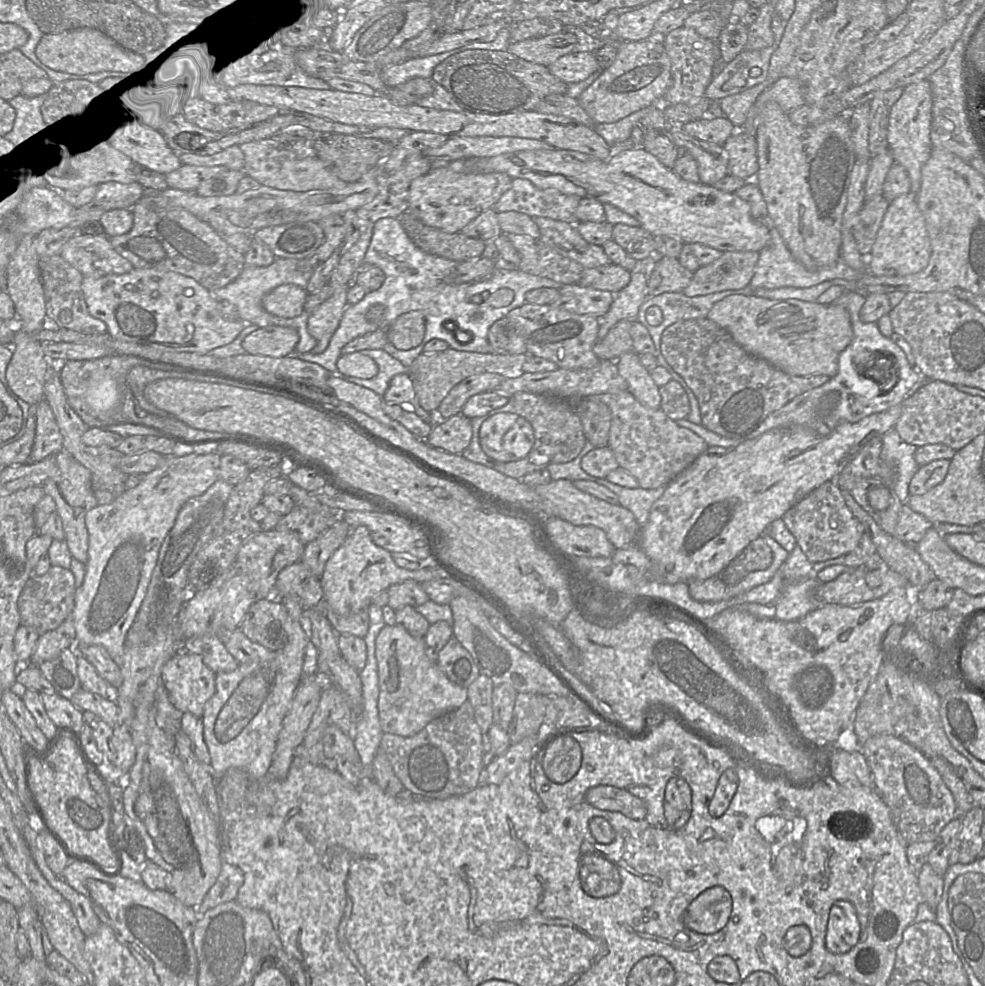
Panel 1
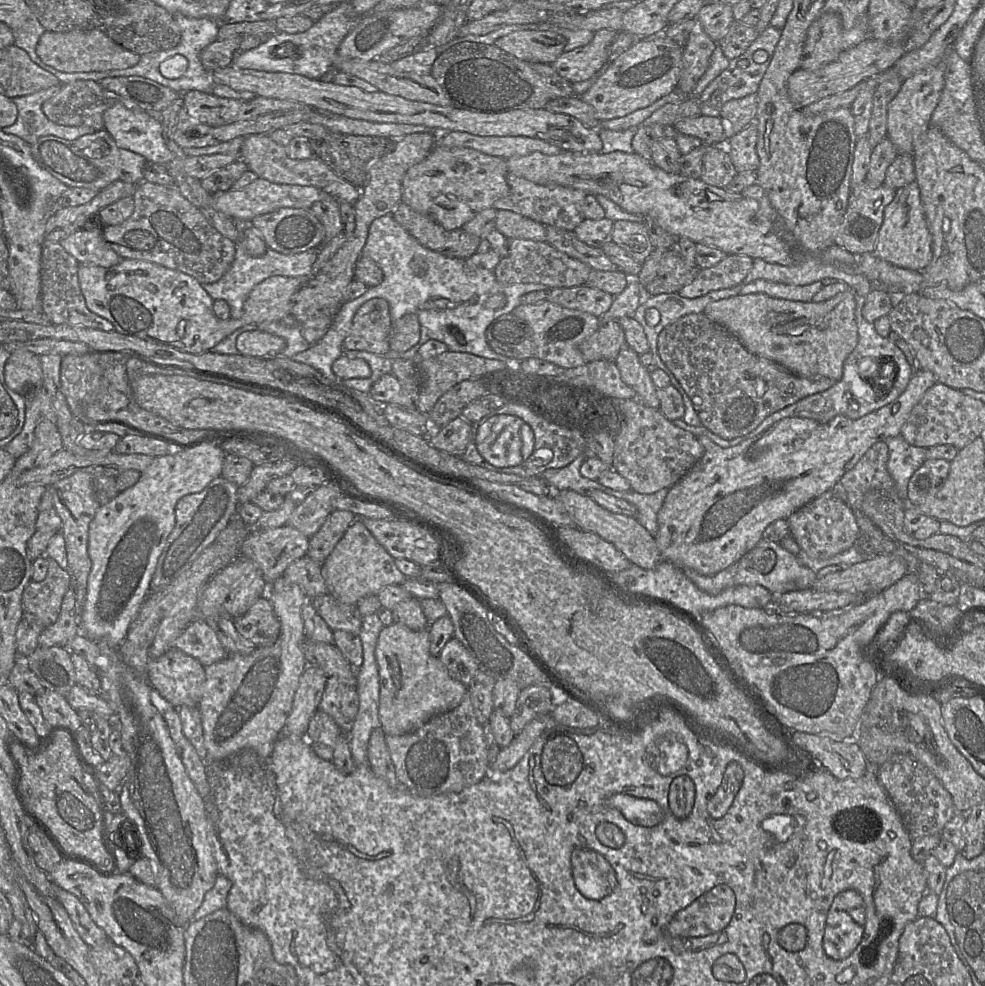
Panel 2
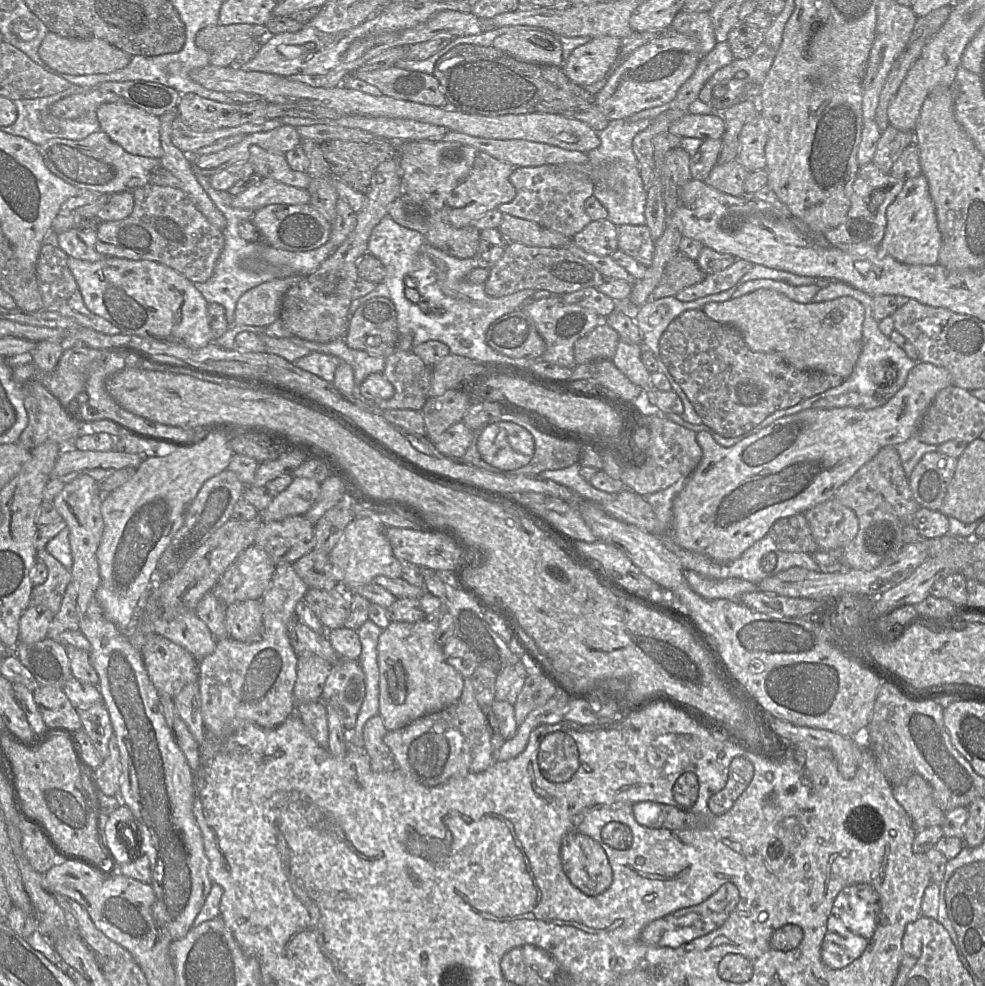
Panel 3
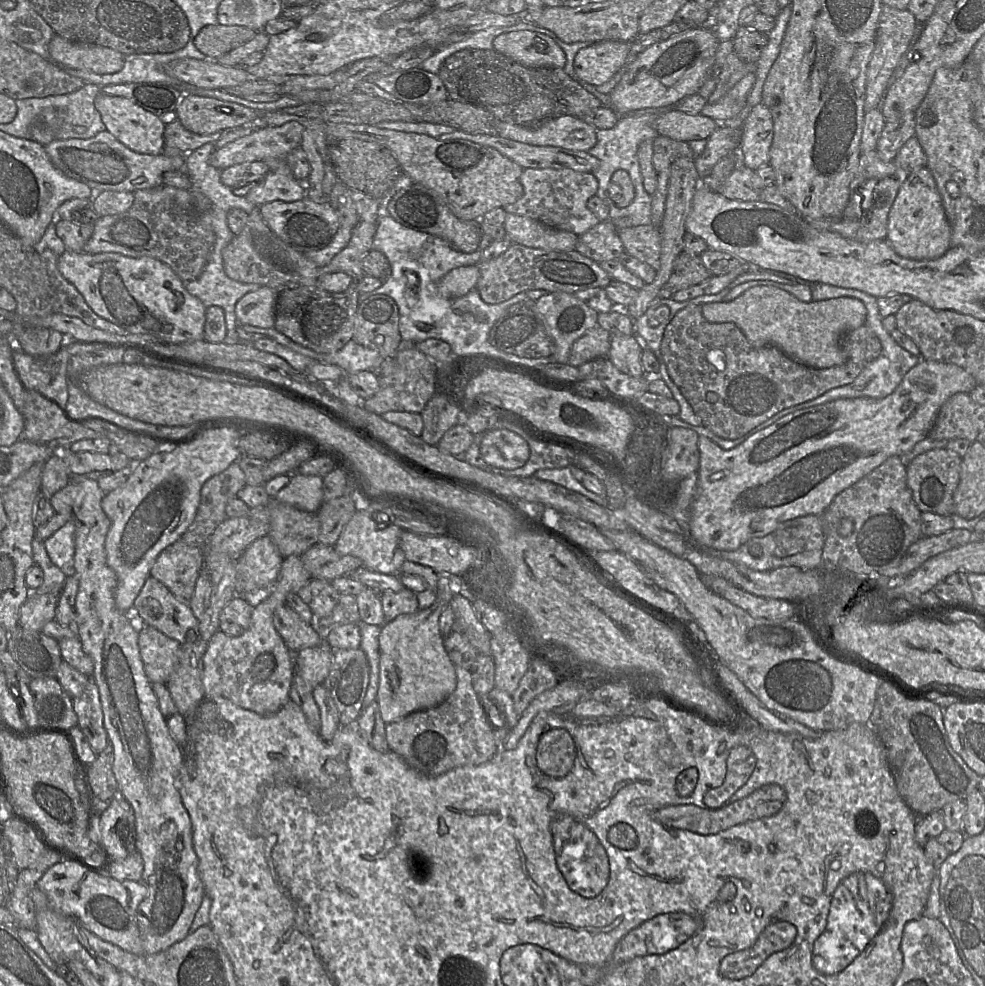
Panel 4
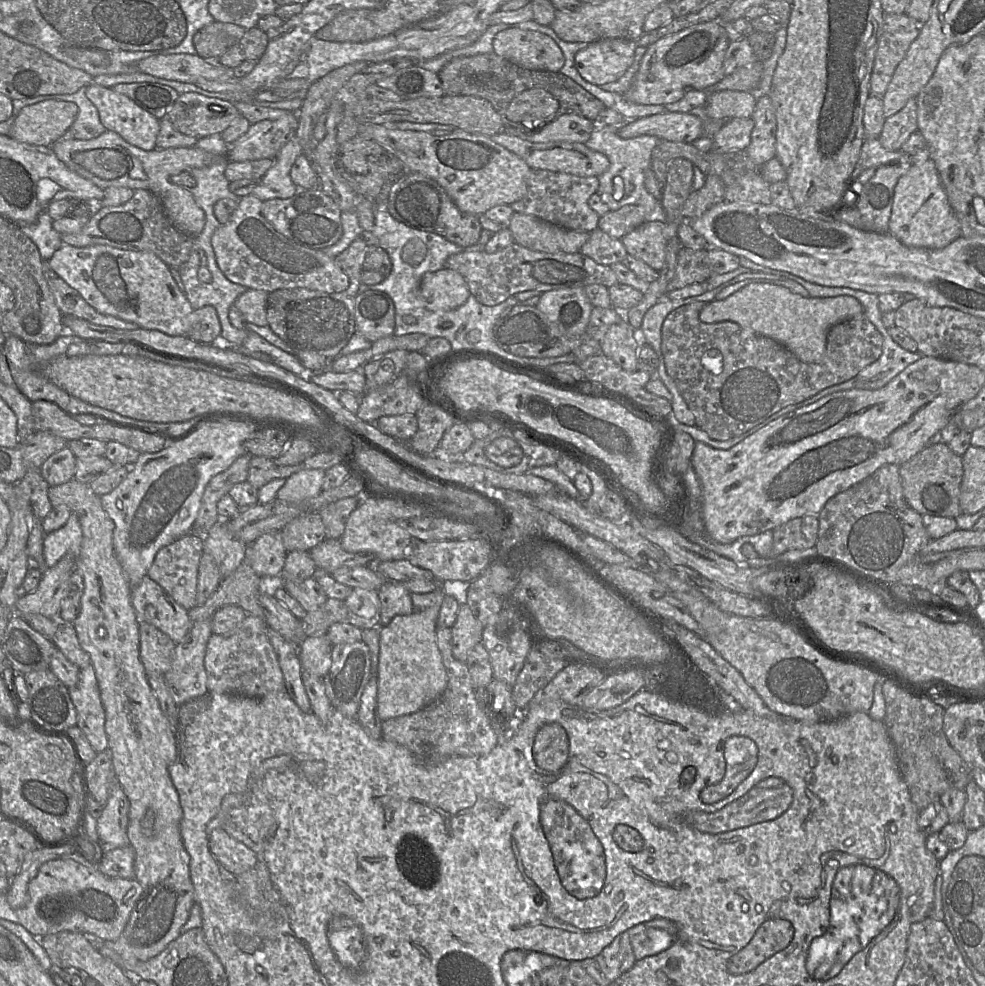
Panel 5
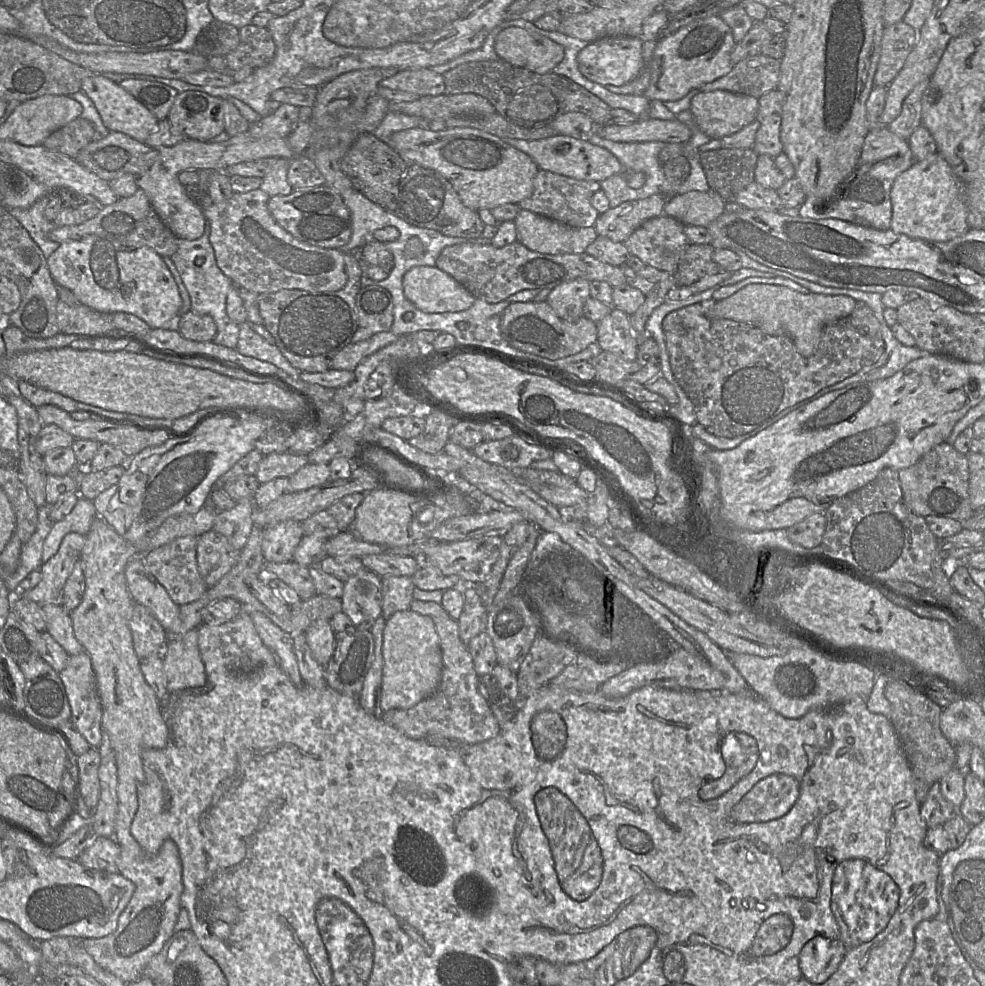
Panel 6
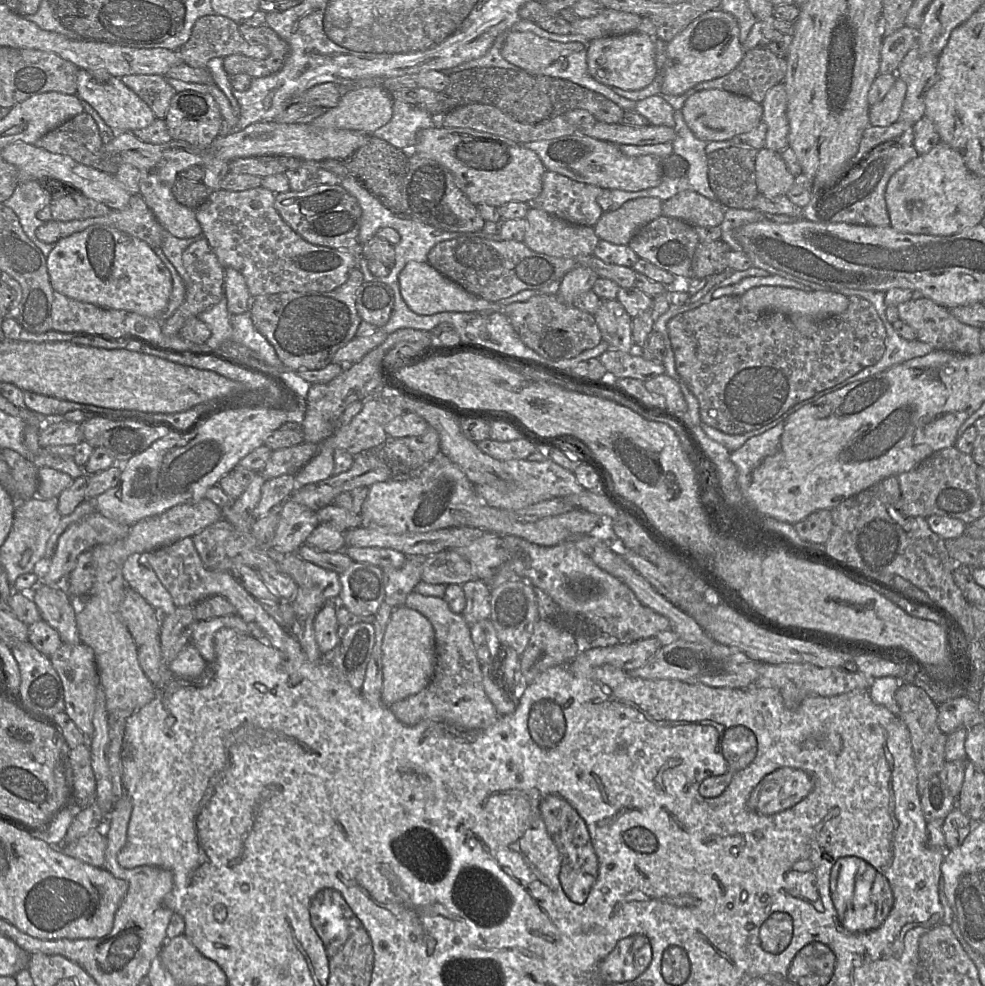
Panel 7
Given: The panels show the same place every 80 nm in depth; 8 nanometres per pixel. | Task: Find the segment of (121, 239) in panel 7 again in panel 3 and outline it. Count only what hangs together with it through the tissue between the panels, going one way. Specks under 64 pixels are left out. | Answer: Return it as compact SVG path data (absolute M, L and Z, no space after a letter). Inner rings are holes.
M69 256L67 265L76 280L86 307L118 327L122 334L138 335L189 348L202 348L214 341L208 322L208 302L194 283L174 268L151 260L131 260L113 256L107 256L97 262Z

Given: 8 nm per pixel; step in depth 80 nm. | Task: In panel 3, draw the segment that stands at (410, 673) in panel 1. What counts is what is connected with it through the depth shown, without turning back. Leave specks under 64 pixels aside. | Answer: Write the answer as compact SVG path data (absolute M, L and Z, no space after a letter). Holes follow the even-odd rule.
M443 614L426 616L415 623L390 622L378 638L379 715L387 731L398 730L412 721L454 704L461 696L464 678L445 660L443 647L436 641L436 630Z

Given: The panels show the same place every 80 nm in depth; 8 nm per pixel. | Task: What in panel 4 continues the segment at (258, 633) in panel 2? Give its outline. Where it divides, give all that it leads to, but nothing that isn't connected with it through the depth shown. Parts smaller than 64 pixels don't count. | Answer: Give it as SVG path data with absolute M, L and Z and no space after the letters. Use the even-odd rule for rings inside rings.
M235 596L222 610L219 630L228 636L242 635L250 626L254 606L243 596Z

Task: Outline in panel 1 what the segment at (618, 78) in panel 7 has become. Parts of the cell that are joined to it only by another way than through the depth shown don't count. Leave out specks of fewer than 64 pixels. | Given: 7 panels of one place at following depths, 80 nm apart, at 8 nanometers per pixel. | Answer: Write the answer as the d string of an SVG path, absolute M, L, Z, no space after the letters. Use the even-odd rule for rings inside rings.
M570 52L547 66L550 72L566 84L578 83L599 69L592 52Z

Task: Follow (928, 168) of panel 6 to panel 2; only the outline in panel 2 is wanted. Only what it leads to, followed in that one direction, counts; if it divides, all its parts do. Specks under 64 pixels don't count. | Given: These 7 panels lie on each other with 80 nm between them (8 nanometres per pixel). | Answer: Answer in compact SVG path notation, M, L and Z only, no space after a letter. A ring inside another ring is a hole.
M916 181L896 190L894 199L885 207L873 253L894 266L924 270L932 260L932 238L923 213L920 189Z

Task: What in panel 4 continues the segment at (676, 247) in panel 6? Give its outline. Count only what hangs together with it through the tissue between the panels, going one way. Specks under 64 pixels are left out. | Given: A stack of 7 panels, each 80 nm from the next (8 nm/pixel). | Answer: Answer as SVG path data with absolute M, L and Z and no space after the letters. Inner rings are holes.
M652 224L626 227L618 230L627 253L647 263L656 271L660 268L660 228Z

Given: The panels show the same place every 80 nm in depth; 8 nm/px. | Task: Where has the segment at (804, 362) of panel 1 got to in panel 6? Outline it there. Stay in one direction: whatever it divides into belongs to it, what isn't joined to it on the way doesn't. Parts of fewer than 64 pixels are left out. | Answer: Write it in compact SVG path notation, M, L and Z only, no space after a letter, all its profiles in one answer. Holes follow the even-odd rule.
M749 284L720 301L707 312L708 318L731 319L755 326L770 335L789 337L798 352L810 357L816 350L824 327L850 315L857 301L846 295L802 294L788 287L773 284Z

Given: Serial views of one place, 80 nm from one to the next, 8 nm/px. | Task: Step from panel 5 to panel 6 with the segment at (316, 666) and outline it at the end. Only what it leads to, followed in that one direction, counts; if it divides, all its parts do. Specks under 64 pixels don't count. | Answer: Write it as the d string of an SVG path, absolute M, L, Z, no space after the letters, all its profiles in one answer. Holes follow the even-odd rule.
M319 619L313 622L305 631L305 637L314 659L325 667L331 659L336 645L336 634L333 632L329 620Z

